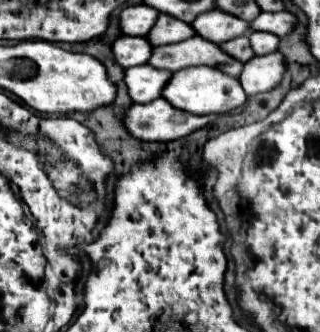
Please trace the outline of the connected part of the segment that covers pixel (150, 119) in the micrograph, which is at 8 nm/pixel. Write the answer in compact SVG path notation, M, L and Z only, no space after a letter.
M155 99L147 105L131 105L123 117L123 125L127 133L139 141L173 141L201 129L217 117L219 115L187 115L185 111L175 111L169 103L163 103L163 99Z

